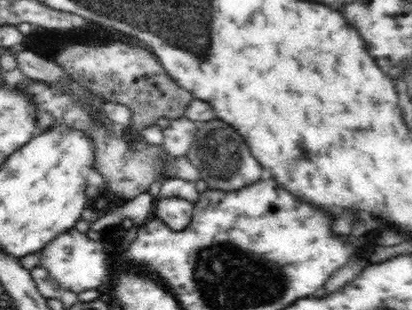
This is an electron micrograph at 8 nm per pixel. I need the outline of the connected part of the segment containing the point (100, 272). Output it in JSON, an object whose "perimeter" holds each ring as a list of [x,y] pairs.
{"perimeter":[[[72,227],[68,232],[51,240],[42,251],[38,266],[44,267],[61,288],[72,292],[82,292],[92,288],[102,290],[111,278],[110,253],[102,240],[92,240],[84,232],[84,227]]]}

